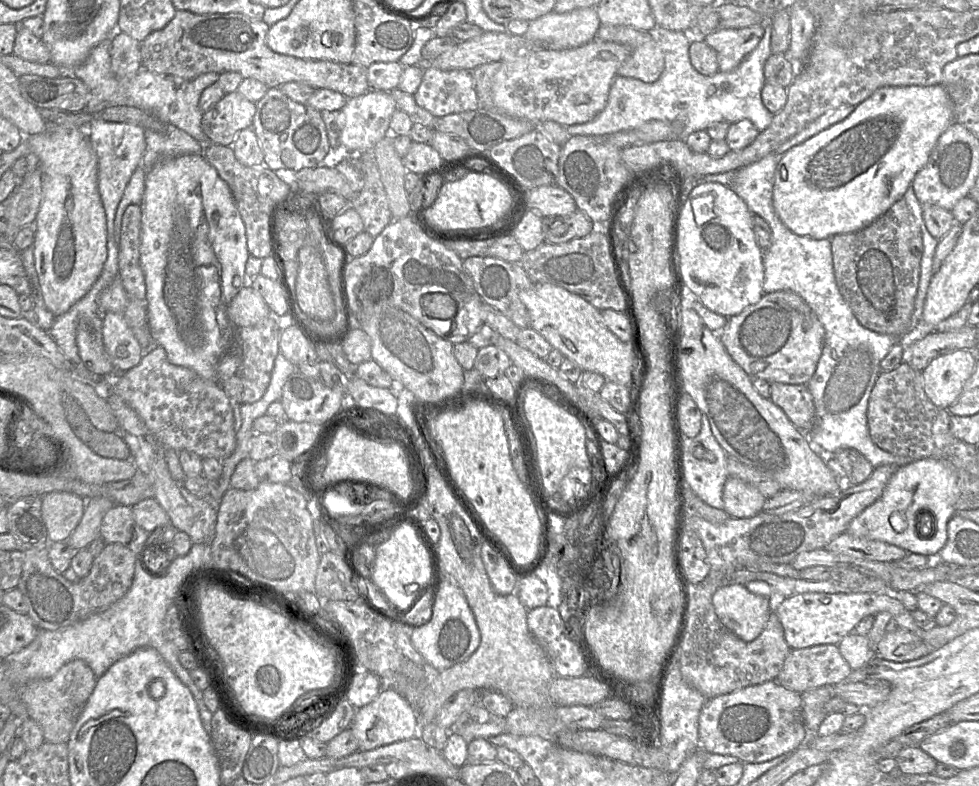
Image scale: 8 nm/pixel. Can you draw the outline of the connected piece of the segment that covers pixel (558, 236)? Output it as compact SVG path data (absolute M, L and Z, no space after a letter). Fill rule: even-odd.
M580 210L568 215L542 217L545 242L566 243L574 238L581 238L596 229L595 224Z

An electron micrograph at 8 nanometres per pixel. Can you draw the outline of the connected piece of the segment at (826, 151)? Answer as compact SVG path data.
M942 81L896 84L877 90L858 103L847 117L780 156L773 186L773 204L778 217L794 234L813 239L831 239L838 233L862 227L904 196L943 132L955 121L954 97Z

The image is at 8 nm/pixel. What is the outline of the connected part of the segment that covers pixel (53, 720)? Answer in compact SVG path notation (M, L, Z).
M75 659L61 667L53 677L34 681L20 688L20 700L25 705L28 716L42 729L45 742L67 744L96 681L97 677L89 665L83 660Z

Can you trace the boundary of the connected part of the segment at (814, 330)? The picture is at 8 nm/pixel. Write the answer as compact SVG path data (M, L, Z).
M779 290L764 293L757 303L729 317L718 335L732 359L752 379L807 385L822 354L825 330L798 294Z

